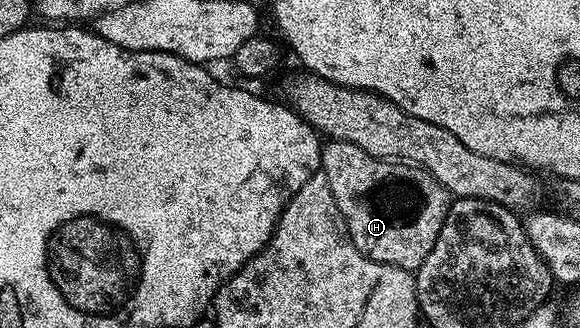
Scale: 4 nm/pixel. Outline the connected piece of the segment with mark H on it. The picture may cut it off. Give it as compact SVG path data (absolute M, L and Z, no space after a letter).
M331 140L322 145L321 171L325 174L325 178L329 178L329 190L333 190L333 198L337 202L337 210L341 210L343 220L347 223L353 246L357 246L357 250L361 250L361 254L365 254L369 259L376 260L382 264L404 268L409 273L414 273L415 269L421 266L421 262L425 262L425 258L429 258L429 250L433 250L433 242L437 242L437 234L441 234L441 226L445 222L449 207L449 193L441 186L441 182L433 179L430 172L406 162L396 162L392 159L382 160L380 156L374 156L365 150L361 150L356 144L341 142L340 140Z

